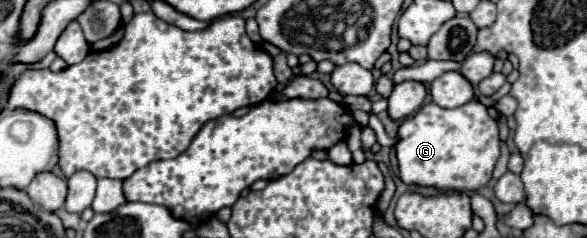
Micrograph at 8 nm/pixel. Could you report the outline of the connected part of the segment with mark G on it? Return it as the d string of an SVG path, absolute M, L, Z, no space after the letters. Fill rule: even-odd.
M479 100L447 110L433 102L423 104L417 114L399 126L401 142L397 148L399 172L405 184L435 186L439 190L479 190L493 174L499 160L497 122L487 114Z

